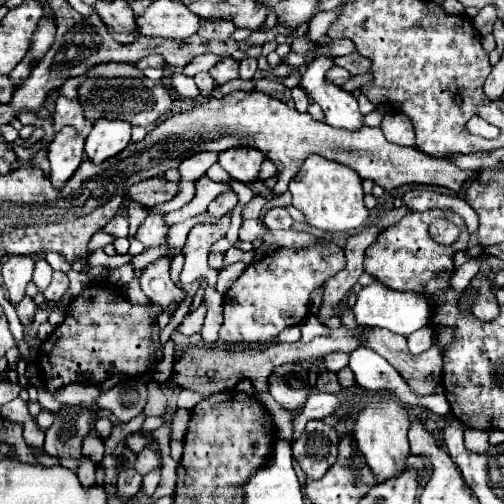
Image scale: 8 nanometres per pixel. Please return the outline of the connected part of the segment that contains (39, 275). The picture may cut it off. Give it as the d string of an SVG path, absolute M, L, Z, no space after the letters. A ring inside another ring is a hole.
M40 258L36 262L36 266L34 266L34 278L32 278L32 282L38 286L40 292L44 292L48 288L48 284L50 284L50 278L52 278L52 266L44 258Z

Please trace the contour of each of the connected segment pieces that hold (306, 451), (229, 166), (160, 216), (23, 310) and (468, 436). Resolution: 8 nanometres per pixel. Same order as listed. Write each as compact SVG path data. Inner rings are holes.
M310 420L306 424L306 432L292 442L292 454L308 478L322 478L324 472L334 464L338 440L340 434L336 428L326 426L320 420Z
M236 146L230 150L224 150L218 156L218 164L234 178L240 182L254 182L258 180L260 164L264 160L264 154L254 148L244 148Z
M148 210L148 216L144 218L142 226L138 226L136 240L140 240L146 250L156 248L156 246L164 246L168 252L172 252L172 246L166 240L170 226L164 222L164 216L166 216L164 212Z
M24 296L22 302L16 306L16 312L18 312L18 318L20 318L20 322L22 322L24 326L30 324L30 322L34 320L34 314L36 314L36 304L34 304L34 300L32 300L30 296Z
M466 428L464 430L464 444L472 452L486 452L490 448L490 444L488 444L488 432L486 430Z

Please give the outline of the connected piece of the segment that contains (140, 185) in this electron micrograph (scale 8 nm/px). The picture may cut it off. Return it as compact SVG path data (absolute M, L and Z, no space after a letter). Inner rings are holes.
M148 178L142 182L136 182L134 186L130 186L128 190L128 200L130 202L138 202L146 208L158 206L166 200L170 200L172 196L176 196L176 184L166 182L162 178Z

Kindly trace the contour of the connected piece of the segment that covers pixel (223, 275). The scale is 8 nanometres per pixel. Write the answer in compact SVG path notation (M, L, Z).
M232 264L230 268L220 270L220 272L218 272L218 284L216 284L216 290L224 294L224 292L234 284L234 280L244 272L244 268L246 268L246 264Z

